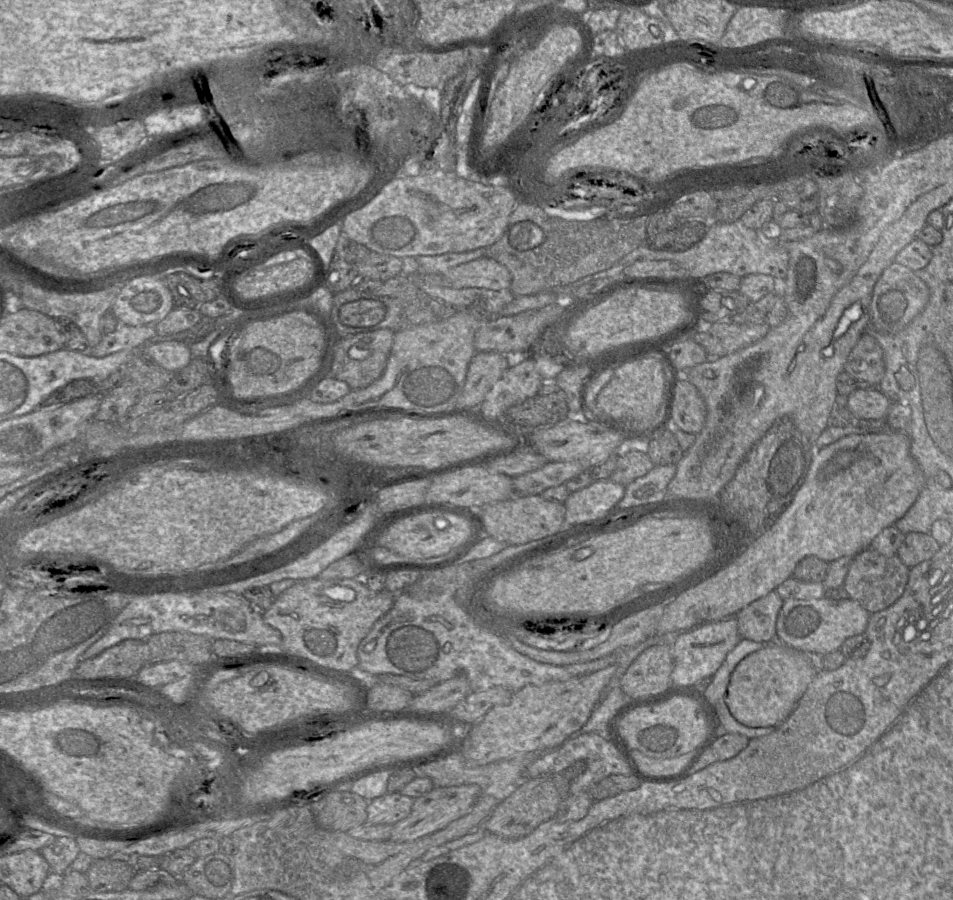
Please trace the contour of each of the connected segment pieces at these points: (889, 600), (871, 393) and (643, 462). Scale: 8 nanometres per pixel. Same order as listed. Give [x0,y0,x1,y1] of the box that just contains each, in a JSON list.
[[843,548,910,614],[846,387,891,420],[609,450,654,486]]

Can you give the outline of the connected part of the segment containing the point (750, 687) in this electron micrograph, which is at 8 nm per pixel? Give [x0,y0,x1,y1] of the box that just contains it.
[725,638,818,727]

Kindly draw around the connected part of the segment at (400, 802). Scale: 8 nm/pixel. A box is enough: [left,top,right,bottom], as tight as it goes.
[365,792,413,825]

